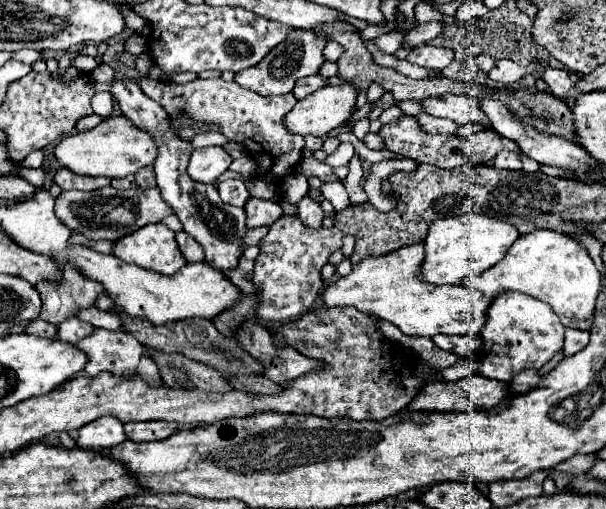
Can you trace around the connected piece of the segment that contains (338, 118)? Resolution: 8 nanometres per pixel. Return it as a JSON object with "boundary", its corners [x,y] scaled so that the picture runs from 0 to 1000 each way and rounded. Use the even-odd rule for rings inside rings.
{"boundary":[[[576,161],[533,169],[530,177],[493,196],[477,228],[470,228],[470,244],[477,255],[497,267],[540,267],[556,248],[566,248],[569,236],[583,224],[589,185],[589,173],[583,173]]]}

